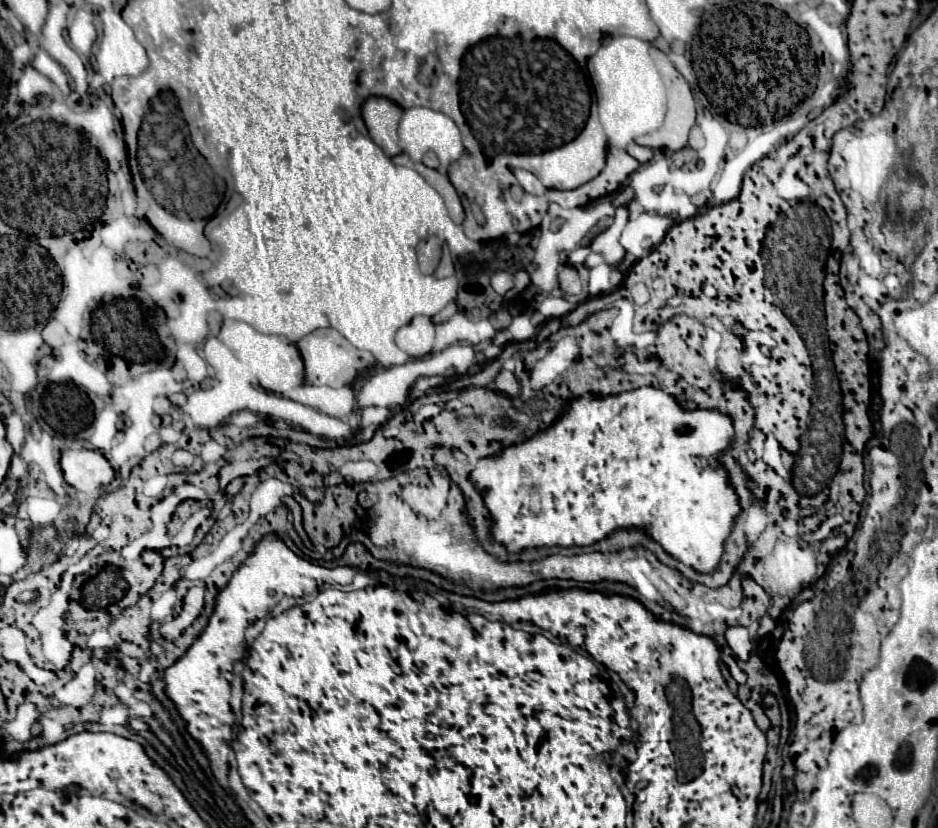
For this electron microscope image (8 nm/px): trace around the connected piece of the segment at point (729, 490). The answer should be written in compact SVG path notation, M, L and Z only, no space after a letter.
M642 386L636 390L612 394L612 396L598 396L598 394L584 394L568 402L566 410L554 420L554 424L544 430L536 432L534 436L526 438L522 444L506 446L486 458L480 458L470 472L470 482L482 494L482 500L490 514L490 534L492 540L502 544L510 554L518 554L532 548L572 548L572 546L592 546L600 540L606 540L616 530L640 530L652 542L658 542L672 558L680 558L684 564L692 566L702 574L712 574L716 566L720 566L720 558L724 554L724 542L728 534L732 534L732 526L736 524L736 514L740 514L740 498L730 484L730 476L720 464L720 454L726 452L734 442L734 426L732 416L724 414L716 408L694 408L686 410L680 406L674 394L668 394L654 386Z

